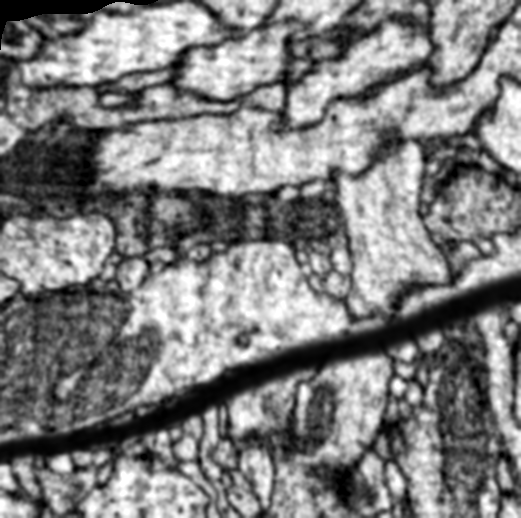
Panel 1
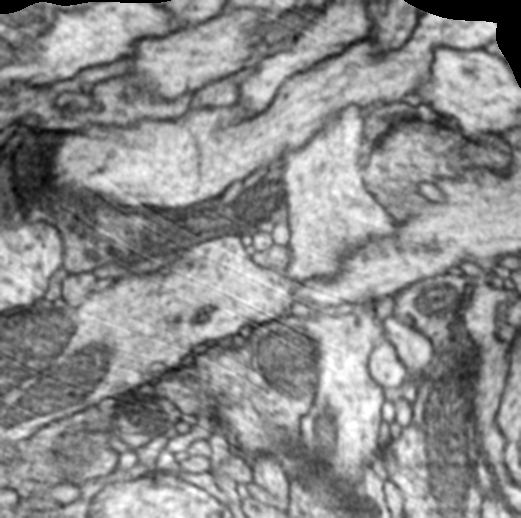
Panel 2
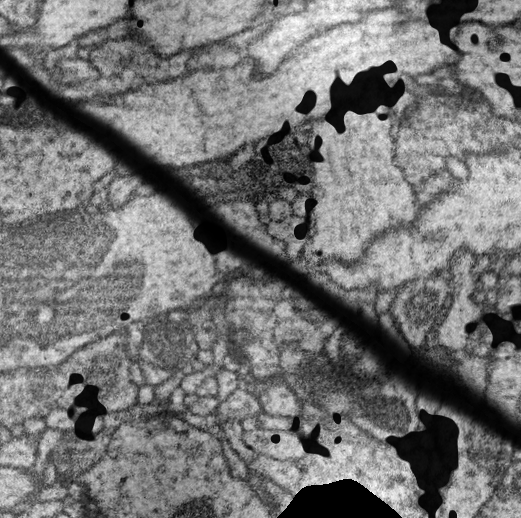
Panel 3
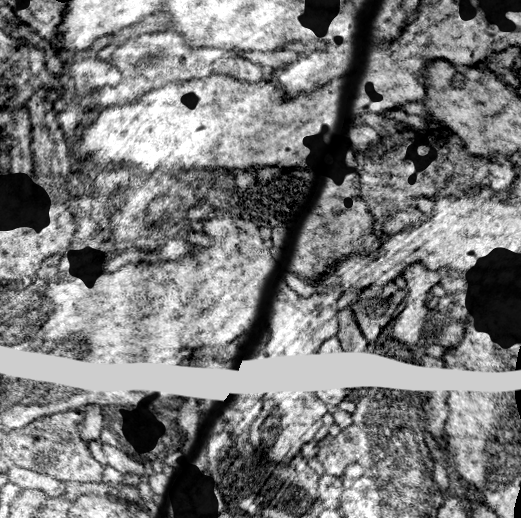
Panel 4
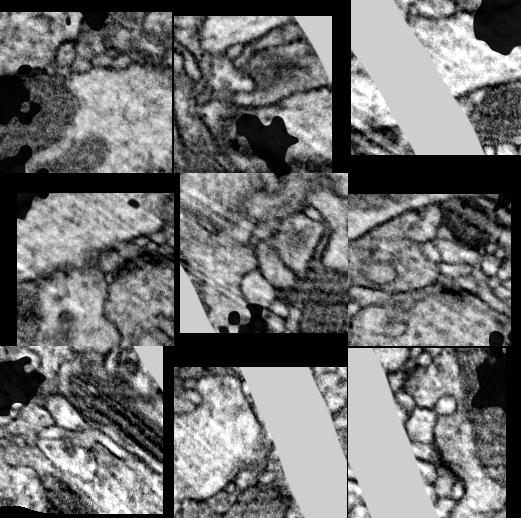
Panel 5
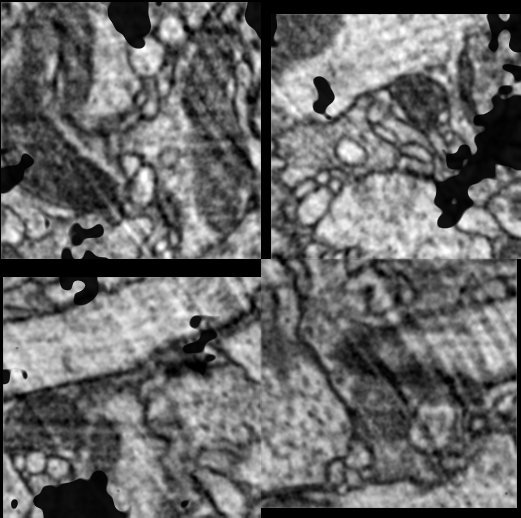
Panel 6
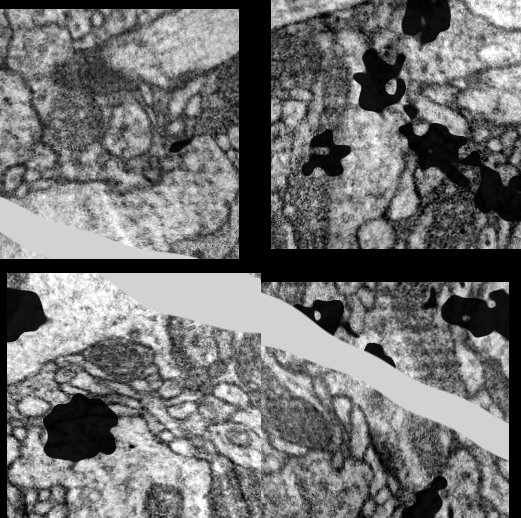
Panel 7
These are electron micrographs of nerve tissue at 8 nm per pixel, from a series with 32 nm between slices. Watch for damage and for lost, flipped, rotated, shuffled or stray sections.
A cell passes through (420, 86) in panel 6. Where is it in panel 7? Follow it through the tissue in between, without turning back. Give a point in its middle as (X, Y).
(115, 361)

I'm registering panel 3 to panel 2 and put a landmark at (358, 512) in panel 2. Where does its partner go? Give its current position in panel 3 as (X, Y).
(383, 419)

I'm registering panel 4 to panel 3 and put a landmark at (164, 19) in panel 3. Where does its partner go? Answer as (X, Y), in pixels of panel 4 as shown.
(192, 16)

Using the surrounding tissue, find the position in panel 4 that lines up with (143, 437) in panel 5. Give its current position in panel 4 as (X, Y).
(278, 496)

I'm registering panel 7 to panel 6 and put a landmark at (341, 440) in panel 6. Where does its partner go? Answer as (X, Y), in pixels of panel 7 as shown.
(28, 147)

